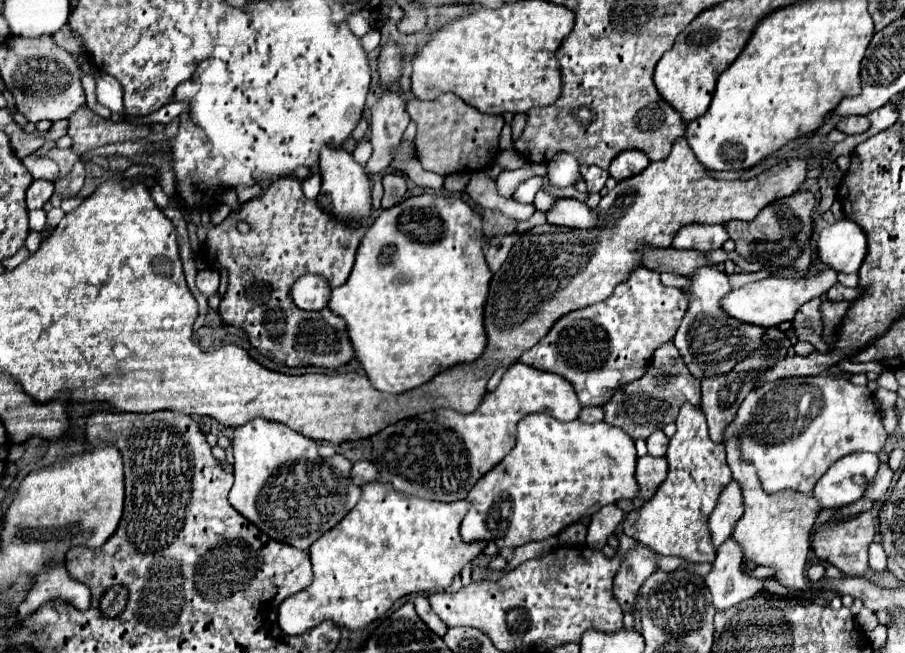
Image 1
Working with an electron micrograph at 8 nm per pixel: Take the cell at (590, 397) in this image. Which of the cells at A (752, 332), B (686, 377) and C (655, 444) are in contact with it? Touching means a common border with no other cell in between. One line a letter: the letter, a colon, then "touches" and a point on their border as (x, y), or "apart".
A: touches (683, 313)
B: touches (637, 377)
C: apart

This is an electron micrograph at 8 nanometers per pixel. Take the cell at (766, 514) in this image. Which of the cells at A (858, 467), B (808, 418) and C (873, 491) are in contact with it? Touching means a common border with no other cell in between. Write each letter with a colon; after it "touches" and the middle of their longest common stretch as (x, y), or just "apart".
A: touches (816, 501)
B: touches (756, 473)
C: apart

